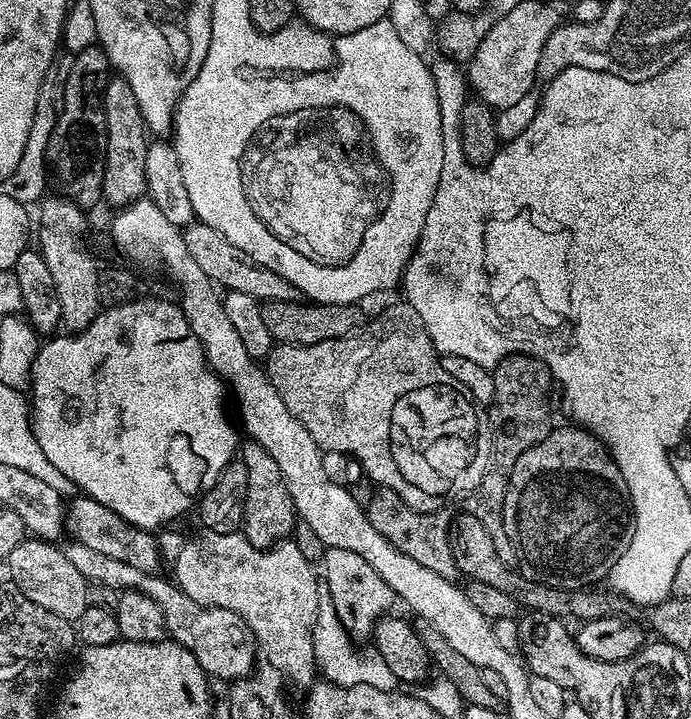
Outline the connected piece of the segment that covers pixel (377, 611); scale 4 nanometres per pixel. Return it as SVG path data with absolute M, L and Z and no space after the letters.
M337 547L325 549L322 566L324 566L322 578L327 597L345 630L354 640L369 639L373 626L391 609L389 607L393 602L396 602L395 592L364 558L352 550Z

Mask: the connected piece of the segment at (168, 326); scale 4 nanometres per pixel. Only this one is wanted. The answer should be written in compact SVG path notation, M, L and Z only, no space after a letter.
M144 299L128 300L125 304L104 308L98 312L88 328L83 328L75 334L56 334L41 343L31 373L30 419L32 433L38 446L42 446L42 454L46 454L46 458L50 458L50 462L54 462L58 470L62 470L69 485L77 484L83 495L102 502L102 506L114 510L114 514L118 514L134 526L160 530L171 525L168 524L171 520L178 519L191 504L193 507L197 503L206 490L210 490L210 486L214 486L218 474L237 455L238 439L236 440L237 425L234 420L232 425L232 420L228 417L228 404L224 401L226 385L209 368L202 342L194 334L194 330L190 330L190 322L186 322L179 303Z

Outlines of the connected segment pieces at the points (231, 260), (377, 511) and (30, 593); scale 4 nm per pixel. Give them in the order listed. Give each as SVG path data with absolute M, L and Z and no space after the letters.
M193 222L183 229L183 233L186 250L190 250L190 258L194 258L194 262L198 262L198 266L212 279L212 283L221 289L250 294L261 302L297 299L298 293L290 282L286 282L269 268L253 262L246 253L238 250L238 246L226 242L226 238L222 238L222 234L218 234L218 230L214 230L214 226Z
M377 487L370 498L370 506L366 509L370 522L374 526L374 530L378 530L388 539L399 552L410 554L410 558L414 558L414 562L422 562L422 566L426 566L426 570L434 570L434 574L438 574L442 578L455 581L458 571L455 562L455 556L451 548L451 534L449 528L452 524L453 513L448 510L438 512L417 512L416 509L408 507L401 502L398 494L389 488Z
M25 538L14 550L10 550L6 567L12 575L11 583L30 602L38 602L42 610L50 610L50 614L58 614L67 620L76 621L82 610L88 608L88 581L82 574L78 574L74 562L66 558L64 552L55 548L55 543L39 539Z

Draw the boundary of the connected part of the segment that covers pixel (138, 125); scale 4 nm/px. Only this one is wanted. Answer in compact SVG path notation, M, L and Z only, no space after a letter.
M116 74L104 85L102 93L104 113L106 114L106 166L104 167L105 201L123 205L125 202L141 199L148 191L146 182L146 154L150 143L149 133L144 126L142 110L130 82Z

